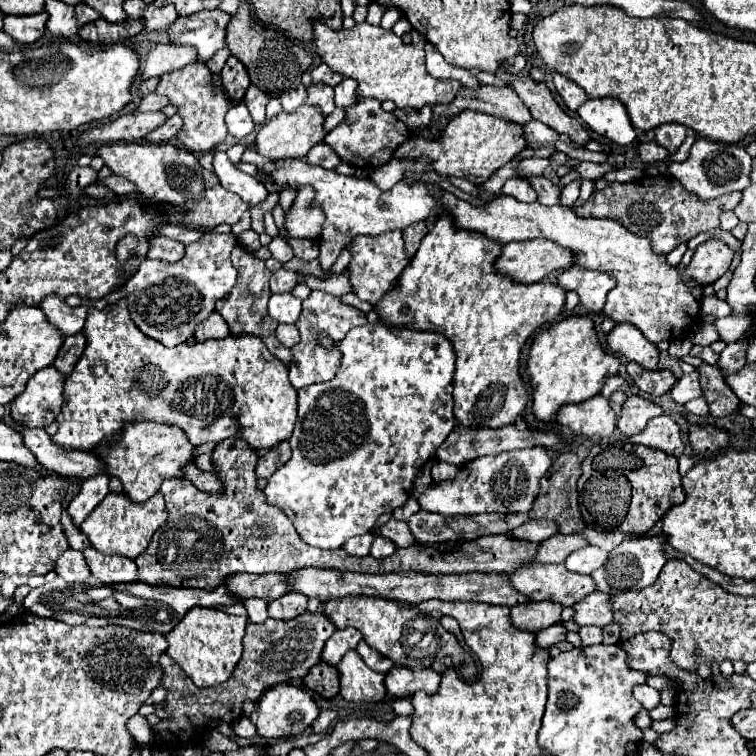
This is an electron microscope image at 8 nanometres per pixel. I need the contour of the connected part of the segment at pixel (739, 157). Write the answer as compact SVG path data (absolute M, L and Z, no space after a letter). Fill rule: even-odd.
M698 139L692 145L690 157L682 163L666 163L668 173L674 175L690 193L696 193L700 199L716 199L720 195L742 191L750 185L752 159L740 145L716 143L710 139Z

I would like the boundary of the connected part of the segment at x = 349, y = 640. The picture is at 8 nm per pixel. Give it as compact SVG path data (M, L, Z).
M338 629L334 631L334 635L326 641L322 653L320 653L320 659L330 663L330 665L338 665L342 661L342 657L346 655L346 651L350 649L356 649L356 645L362 641L362 635L360 631L356 629Z

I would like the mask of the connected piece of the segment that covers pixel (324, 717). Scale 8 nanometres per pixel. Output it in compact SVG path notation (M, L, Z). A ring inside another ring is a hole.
M326 709L326 711L320 711L320 717L312 723L312 729L316 731L316 733L320 733L320 731L326 731L330 725L332 725L332 721L336 719L338 715L336 715L336 711L332 711L332 709Z

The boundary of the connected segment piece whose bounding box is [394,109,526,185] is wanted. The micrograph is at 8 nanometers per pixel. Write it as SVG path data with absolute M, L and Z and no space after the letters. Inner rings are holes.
M466 109L460 113L460 117L456 115L446 125L442 139L424 141L420 135L416 135L398 147L394 157L396 159L410 159L410 157L418 159L420 155L430 157L436 173L446 177L462 177L472 181L474 185L482 185L482 181L486 181L494 171L512 161L524 149L526 149L524 125Z

